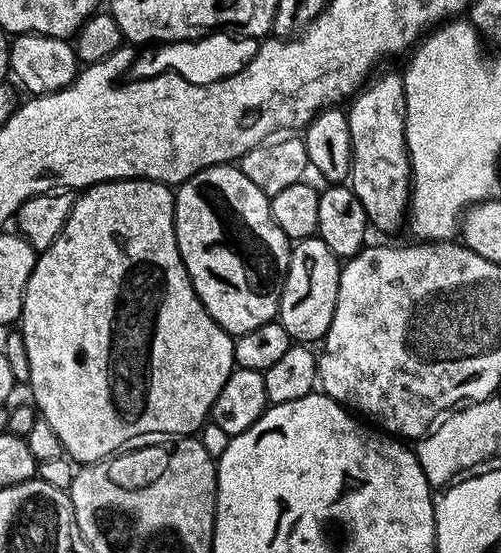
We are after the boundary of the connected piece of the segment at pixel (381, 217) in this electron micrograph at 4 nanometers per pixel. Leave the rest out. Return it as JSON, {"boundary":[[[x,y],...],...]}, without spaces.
{"boundary":[[[400,73],[380,74],[370,77],[347,106],[353,149],[353,167],[349,169],[351,189],[359,196],[359,204],[363,204],[374,231],[397,230],[400,226],[402,229],[413,177],[405,139],[405,80]]]}

